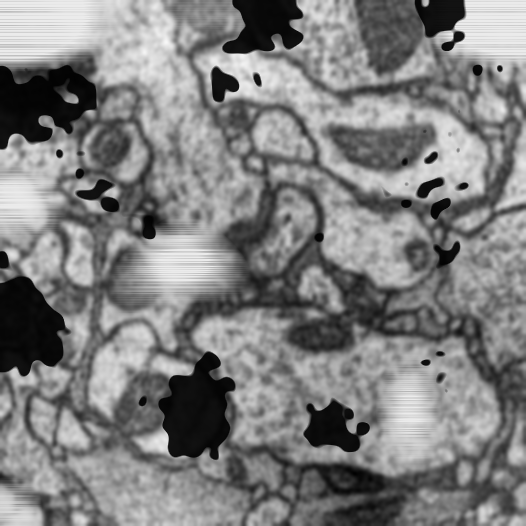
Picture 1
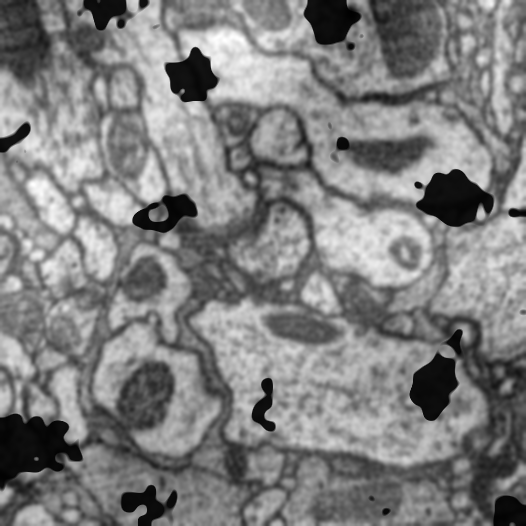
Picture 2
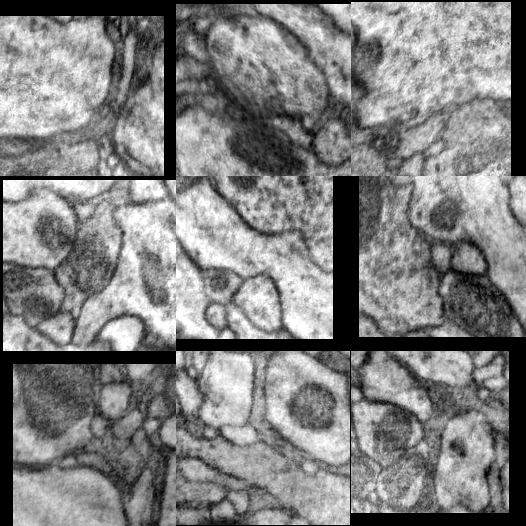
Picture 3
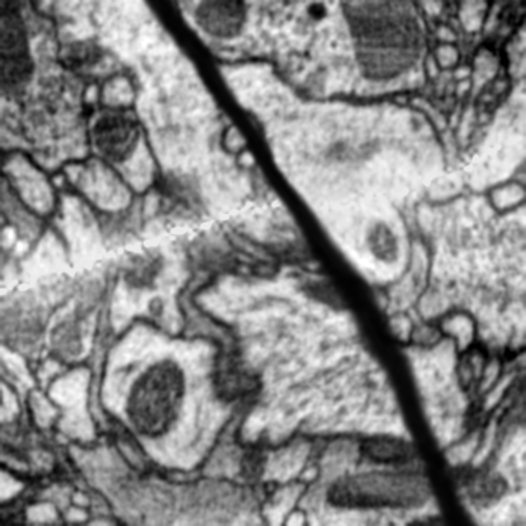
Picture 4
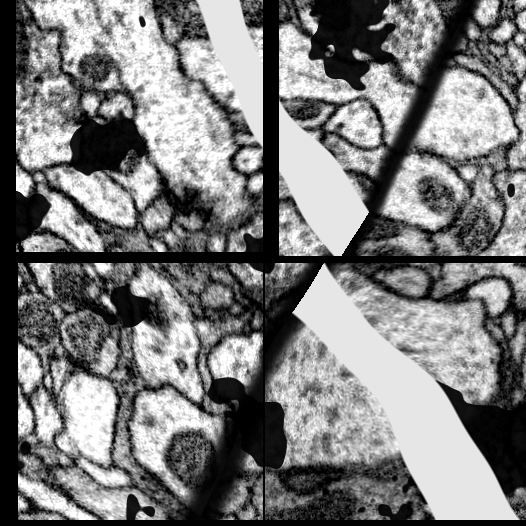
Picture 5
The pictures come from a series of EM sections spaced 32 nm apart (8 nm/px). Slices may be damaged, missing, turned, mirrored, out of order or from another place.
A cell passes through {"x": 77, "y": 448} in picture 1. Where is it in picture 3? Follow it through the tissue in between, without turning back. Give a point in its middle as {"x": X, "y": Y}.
{"x": 228, "y": 384}

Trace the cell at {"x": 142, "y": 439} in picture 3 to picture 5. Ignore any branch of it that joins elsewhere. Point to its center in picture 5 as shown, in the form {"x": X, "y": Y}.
{"x": 521, "y": 61}

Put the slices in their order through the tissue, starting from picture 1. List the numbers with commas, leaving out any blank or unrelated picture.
1, 2, 4, 5, 3

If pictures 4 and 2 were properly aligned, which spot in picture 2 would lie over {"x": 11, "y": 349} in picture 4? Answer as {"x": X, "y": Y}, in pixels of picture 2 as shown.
{"x": 11, "y": 335}

